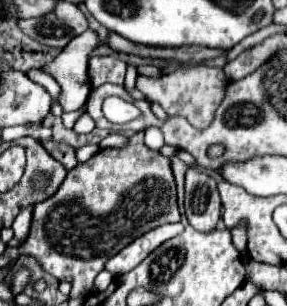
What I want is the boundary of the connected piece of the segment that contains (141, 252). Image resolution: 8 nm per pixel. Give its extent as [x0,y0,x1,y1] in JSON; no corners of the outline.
[106,222,184,276]

